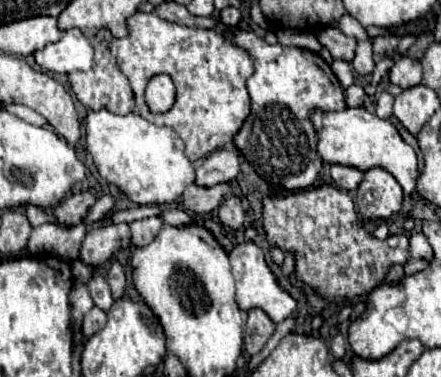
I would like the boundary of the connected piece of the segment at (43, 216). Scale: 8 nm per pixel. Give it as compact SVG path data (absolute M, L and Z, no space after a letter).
M26 205L26 217L28 217L28 221L32 223L32 227L44 225L44 223L48 223L48 221L54 221L52 213L46 213L44 209L34 207L34 205Z

